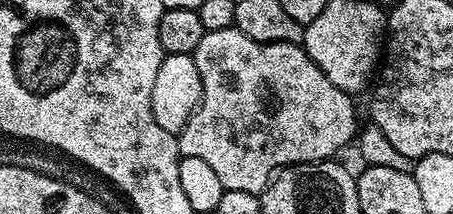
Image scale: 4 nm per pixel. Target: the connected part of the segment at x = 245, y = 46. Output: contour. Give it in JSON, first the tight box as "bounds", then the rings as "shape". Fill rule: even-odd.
{"bounds":[178,27,358,195],"shape":[[[233,27],[205,33],[194,58],[201,75],[201,99],[178,134],[180,156],[194,156],[209,164],[225,190],[259,195],[277,171],[289,165],[335,158],[351,141],[353,144],[358,133],[355,100],[326,79],[303,44],[262,43]]]}

